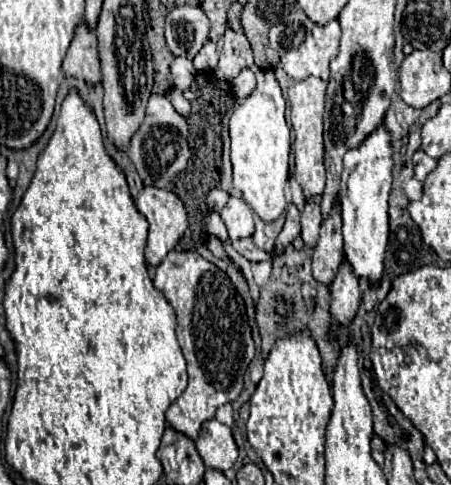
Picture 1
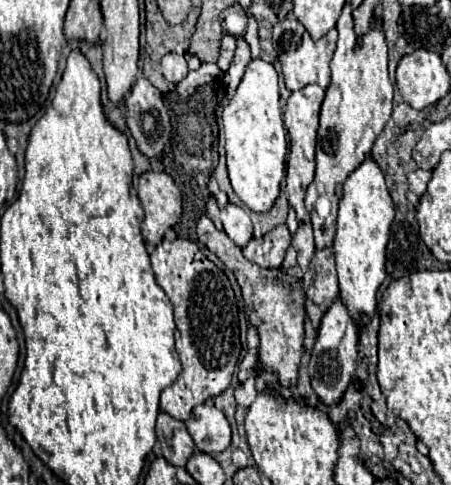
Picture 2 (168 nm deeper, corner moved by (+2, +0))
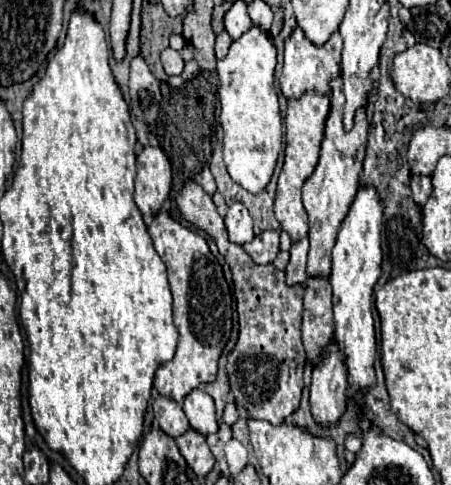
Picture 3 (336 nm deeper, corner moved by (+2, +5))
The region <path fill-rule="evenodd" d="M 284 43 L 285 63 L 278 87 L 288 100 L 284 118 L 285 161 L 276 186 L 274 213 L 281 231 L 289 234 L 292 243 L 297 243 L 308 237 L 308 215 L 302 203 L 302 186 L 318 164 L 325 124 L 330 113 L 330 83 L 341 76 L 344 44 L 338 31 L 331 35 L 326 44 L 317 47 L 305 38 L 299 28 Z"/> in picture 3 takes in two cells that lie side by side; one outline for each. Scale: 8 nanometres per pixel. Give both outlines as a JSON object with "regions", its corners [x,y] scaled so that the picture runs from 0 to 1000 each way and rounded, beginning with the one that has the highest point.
{"regions":[[[[654,60],[641,78],[632,80],[630,132],[619,161],[619,181],[636,206],[667,200],[678,190],[694,188],[712,196],[732,196],[732,171],[756,157],[761,82],[749,66],[741,66],[712,97],[698,95],[676,78],[670,62]]],[[[687,188],[663,202],[639,206],[636,235],[630,243],[632,332],[612,384],[608,439],[623,464],[623,476],[641,482],[647,501],[683,489],[683,443],[670,419],[670,384],[690,365],[705,338],[729,233],[727,196]]]]}

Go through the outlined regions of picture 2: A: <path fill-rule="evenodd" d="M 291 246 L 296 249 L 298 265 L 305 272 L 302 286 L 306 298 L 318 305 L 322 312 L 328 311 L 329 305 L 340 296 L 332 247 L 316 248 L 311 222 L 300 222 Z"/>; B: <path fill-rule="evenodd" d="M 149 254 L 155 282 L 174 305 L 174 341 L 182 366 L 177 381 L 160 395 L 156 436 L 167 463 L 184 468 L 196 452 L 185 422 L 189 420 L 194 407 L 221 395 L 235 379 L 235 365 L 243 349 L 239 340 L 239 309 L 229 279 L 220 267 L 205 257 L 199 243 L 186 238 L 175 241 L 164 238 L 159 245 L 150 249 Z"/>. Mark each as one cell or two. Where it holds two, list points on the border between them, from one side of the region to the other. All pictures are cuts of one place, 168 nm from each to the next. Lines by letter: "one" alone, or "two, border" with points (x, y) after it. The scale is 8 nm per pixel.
A: two, border (317, 249), (312, 254), (305, 272)
B: two, border (160, 412), (164, 411), (184, 422)

